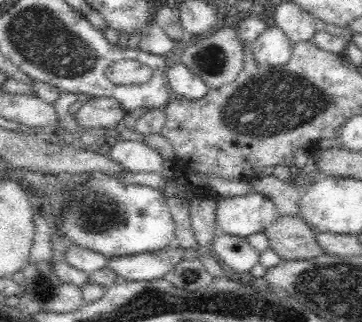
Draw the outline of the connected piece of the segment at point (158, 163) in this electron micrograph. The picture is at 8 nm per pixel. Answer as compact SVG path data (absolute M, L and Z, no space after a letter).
M118 140L111 147L107 158L123 166L124 172L158 174L163 171L165 160L157 151L137 140Z

